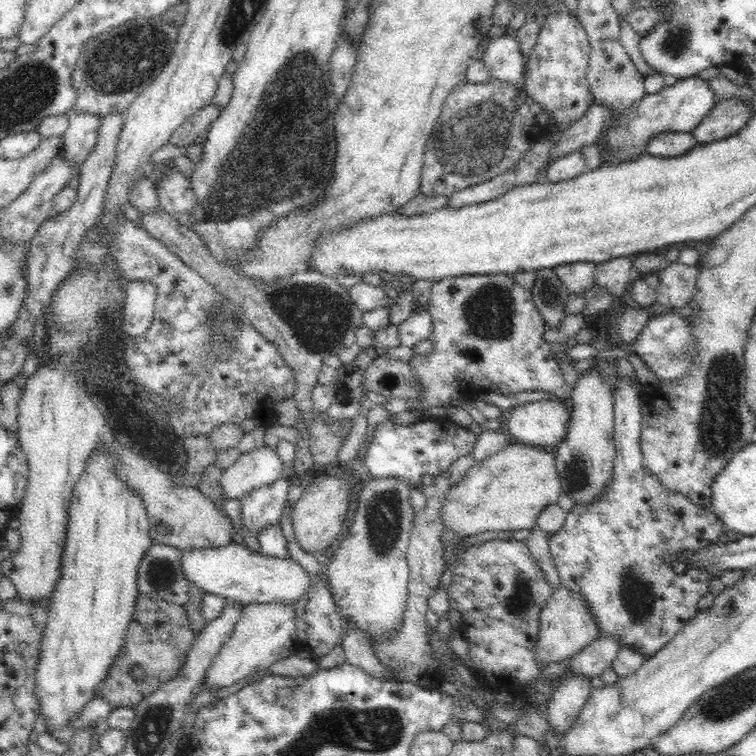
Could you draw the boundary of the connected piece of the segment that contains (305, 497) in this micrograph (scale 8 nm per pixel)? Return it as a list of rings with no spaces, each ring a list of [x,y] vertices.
[[[343,464],[336,465],[329,474],[310,480],[305,484],[304,493],[293,504],[292,522],[296,542],[308,554],[314,555],[322,550],[327,552],[332,542],[338,539],[342,532],[342,524],[350,502],[348,493],[351,489],[348,484],[349,476],[344,472],[344,467]]]

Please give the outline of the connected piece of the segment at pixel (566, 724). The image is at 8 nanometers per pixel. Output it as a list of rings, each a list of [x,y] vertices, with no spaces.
[[[570,676],[562,680],[558,692],[553,694],[552,700],[547,704],[547,721],[549,730],[564,736],[576,724],[580,710],[590,698],[590,680],[579,676]]]

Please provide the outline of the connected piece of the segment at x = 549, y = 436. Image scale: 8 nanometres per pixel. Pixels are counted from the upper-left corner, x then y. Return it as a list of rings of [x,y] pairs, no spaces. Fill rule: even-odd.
[[[551,400],[532,402],[506,413],[503,428],[513,443],[553,449],[567,433],[572,406]]]

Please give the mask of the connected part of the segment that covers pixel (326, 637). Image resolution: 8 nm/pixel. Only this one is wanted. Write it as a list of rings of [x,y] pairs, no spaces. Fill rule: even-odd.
[[[312,576],[312,581],[314,581],[312,594],[308,596],[304,613],[296,621],[295,631],[297,638],[306,642],[306,646],[308,646],[306,655],[310,658],[320,658],[330,654],[335,646],[341,644],[344,622],[341,614],[338,613],[336,601],[326,589],[326,585],[317,576]]]

